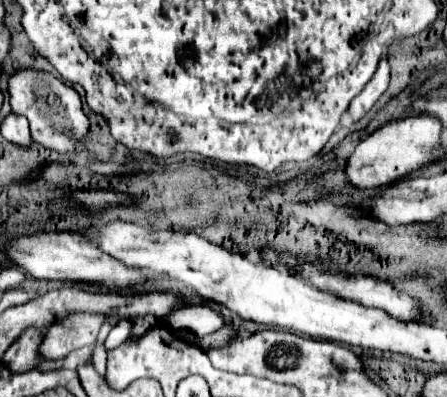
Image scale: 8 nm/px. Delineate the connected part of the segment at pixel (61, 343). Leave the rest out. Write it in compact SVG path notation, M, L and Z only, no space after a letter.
M89 311L69 313L67 317L61 319L61 323L51 325L45 337L47 341L41 345L41 351L47 355L47 359L59 361L67 357L71 351L95 343L103 321L105 317L101 313Z

